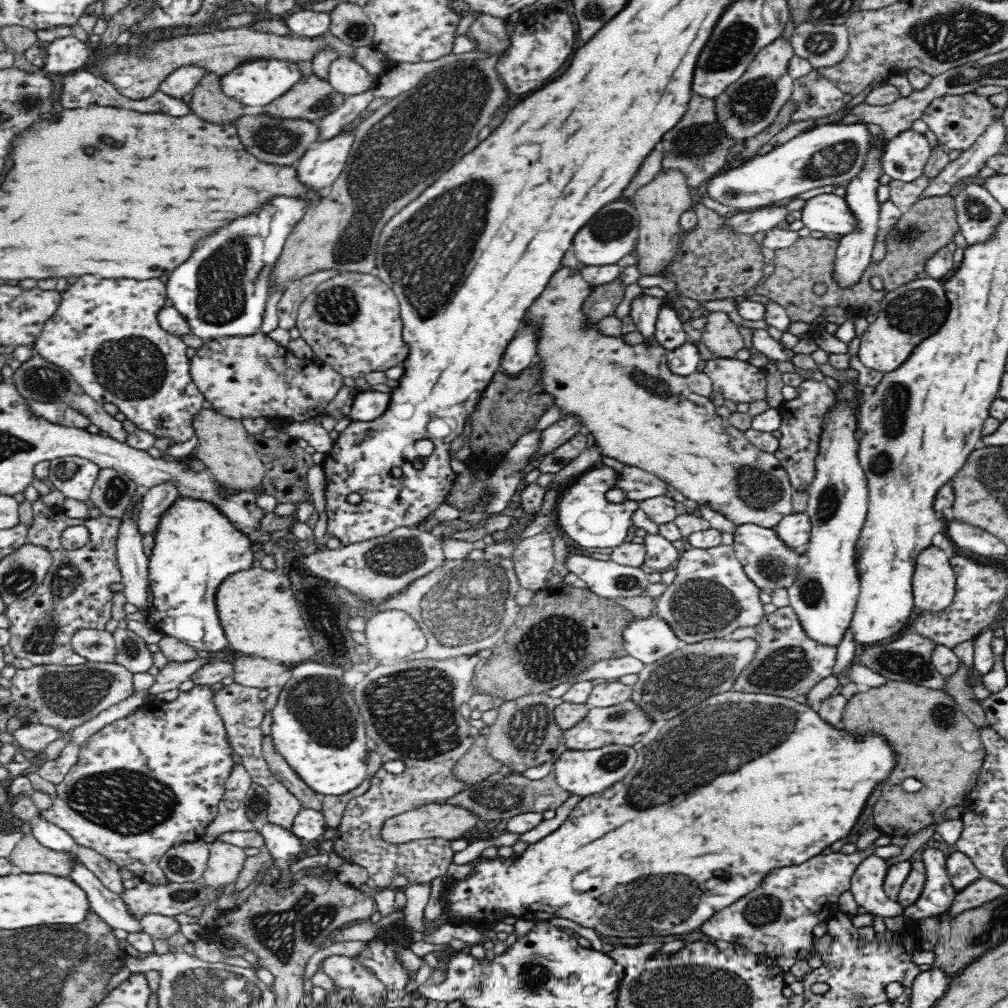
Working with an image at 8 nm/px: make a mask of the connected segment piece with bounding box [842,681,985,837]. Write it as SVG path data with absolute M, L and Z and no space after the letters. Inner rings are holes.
M886 681L876 688L856 693L846 703L843 714L846 730L854 734L866 730L880 732L898 752L898 768L890 784L882 786L882 798L874 806L872 816L883 834L908 836L939 821L944 810L962 804L976 784L985 759L980 731L942 688ZM906 778L918 778L924 784L922 790L914 794L904 792L900 784Z

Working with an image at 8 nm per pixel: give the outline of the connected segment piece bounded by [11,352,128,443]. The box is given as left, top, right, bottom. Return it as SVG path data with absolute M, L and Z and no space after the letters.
M33 352L33 355L24 361L18 369L13 372L12 381L20 394L27 400L42 403L63 403L70 406L74 410L78 410L81 414L88 417L92 425L98 426L100 431L106 431L110 435L109 438L117 442L125 443L128 434L122 427L122 422L118 422L115 418L107 414L104 408L96 399L88 397L75 381L75 378L64 369L56 364L48 362L42 358L42 355Z

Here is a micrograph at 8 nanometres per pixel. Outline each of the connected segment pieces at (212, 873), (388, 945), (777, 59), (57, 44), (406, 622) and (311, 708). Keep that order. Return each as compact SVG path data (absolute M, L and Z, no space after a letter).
M216 839L209 843L209 859L202 880L208 887L226 890L228 884L235 883L246 857L242 847Z
M394 922L393 925L382 927L373 940L366 942L362 952L354 954L351 959L371 972L385 986L385 990L406 989L416 973L402 962L399 949L411 948L411 936L406 922Z
M778 38L754 58L736 82L713 98L716 122L723 128L725 136L735 142L746 141L764 132L776 120L780 108L792 98L795 79L788 74L788 66L794 56L790 41Z
M72 35L55 39L47 46L46 50L48 60L46 60L46 65L43 69L46 73L50 72L63 75L81 70L84 64L88 62L88 57L90 56L89 42L82 42Z
M401 610L378 612L365 621L365 645L376 663L393 663L425 650L427 638L418 623Z
M304 661L286 677L284 688L272 709L271 735L275 749L294 772L317 793L346 794L358 788L366 778L366 765L369 752L366 749L368 738L362 715L354 702L351 690L343 686L343 672L340 668L330 668L323 664Z

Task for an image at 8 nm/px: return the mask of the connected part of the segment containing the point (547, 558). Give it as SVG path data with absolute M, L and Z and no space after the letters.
M543 532L520 542L513 552L513 570L519 588L534 593L546 588L552 564L554 564L552 542L548 534Z

